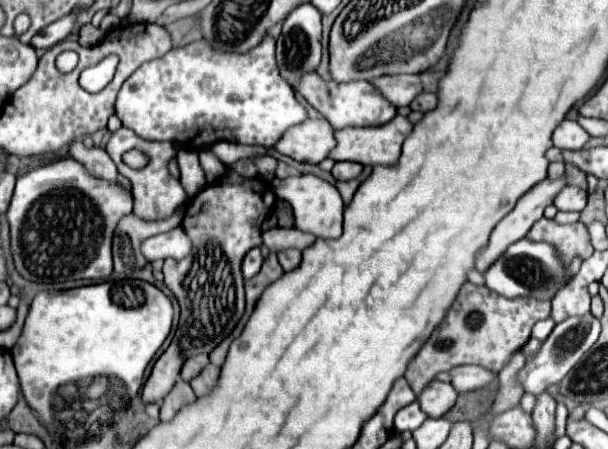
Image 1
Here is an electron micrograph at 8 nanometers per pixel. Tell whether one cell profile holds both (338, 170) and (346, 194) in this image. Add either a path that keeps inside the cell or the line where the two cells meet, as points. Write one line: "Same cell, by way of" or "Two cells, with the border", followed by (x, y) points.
Two cells, with the border (337, 181), (349, 181), (353, 178), (357, 178), (357, 176), (359, 176), (359, 174), (361, 174), (361, 172), (364, 170), (364, 165)

